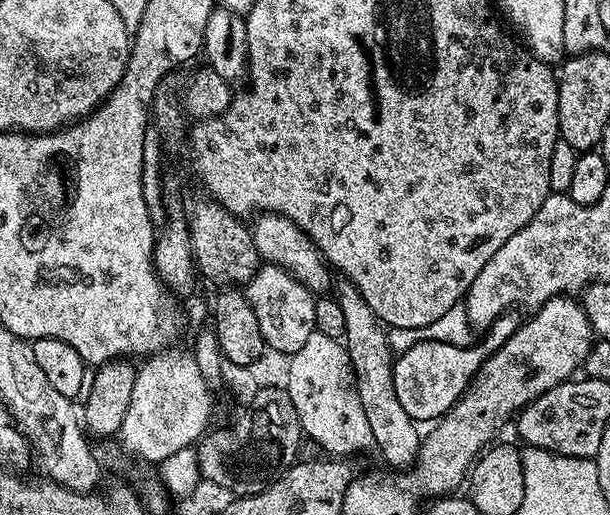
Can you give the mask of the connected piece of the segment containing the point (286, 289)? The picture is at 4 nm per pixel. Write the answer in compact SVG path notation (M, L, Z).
M270 264L262 265L255 276L257 280L257 311L261 314L259 332L265 330L263 340L269 338L266 347L287 355L295 353L307 341L307 336L316 331L315 295L286 270Z

